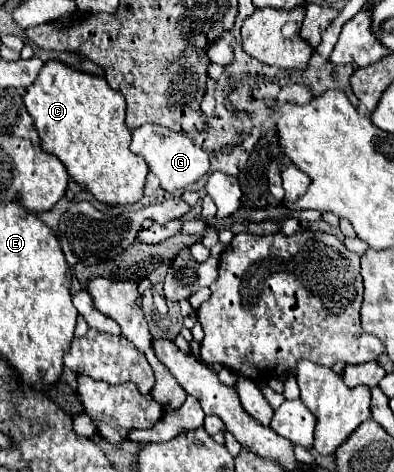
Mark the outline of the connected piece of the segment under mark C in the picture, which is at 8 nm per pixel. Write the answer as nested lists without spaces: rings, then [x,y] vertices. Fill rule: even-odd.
[[[47,60],[39,78],[27,88],[23,102],[41,134],[43,150],[57,156],[71,178],[105,204],[133,204],[143,196],[149,168],[131,154],[131,132],[125,124],[125,98],[109,88],[105,76],[75,70]]]

